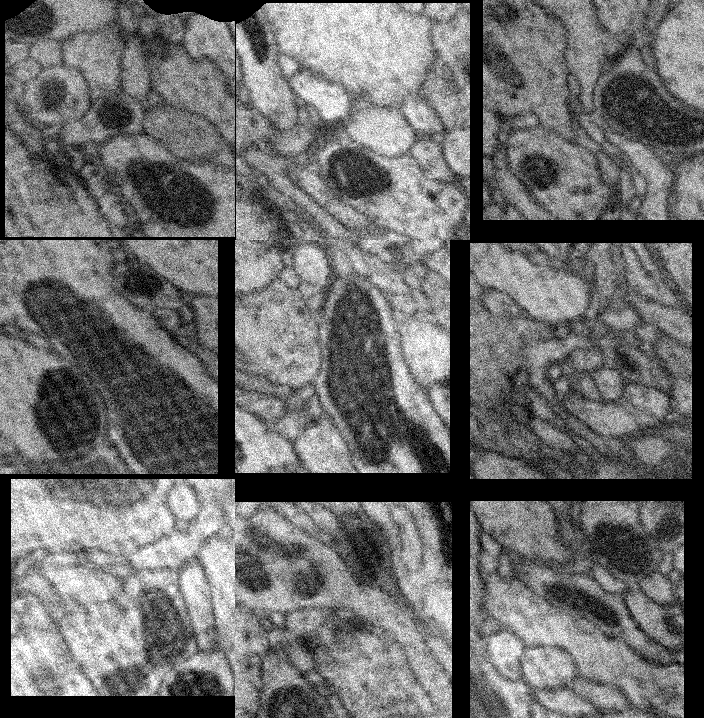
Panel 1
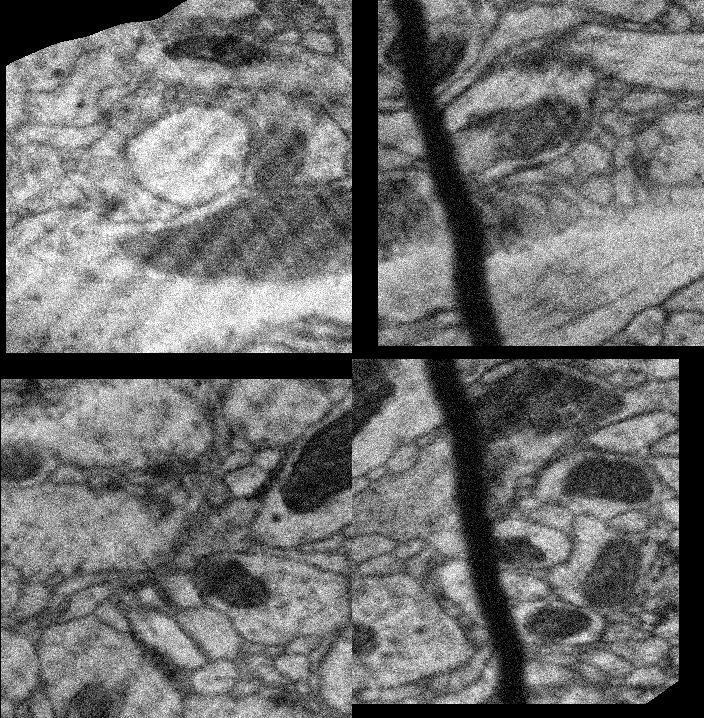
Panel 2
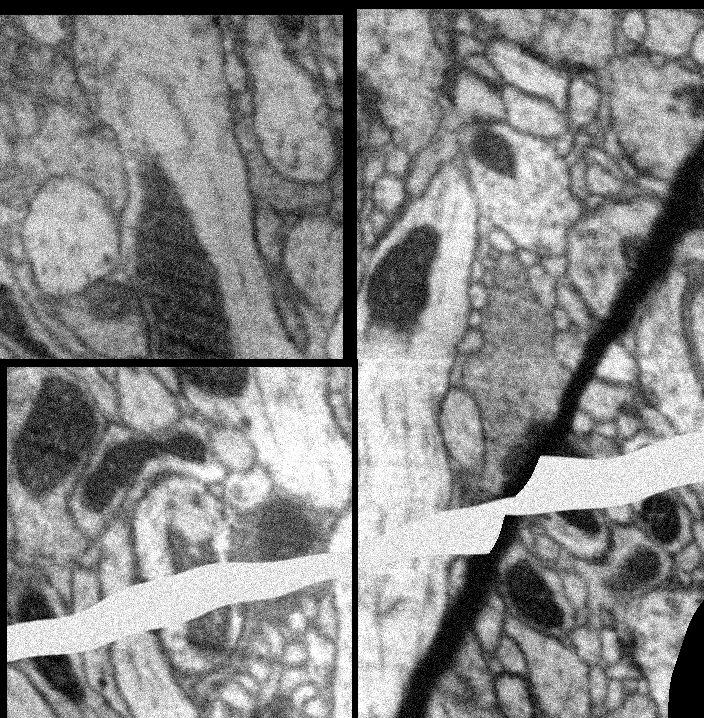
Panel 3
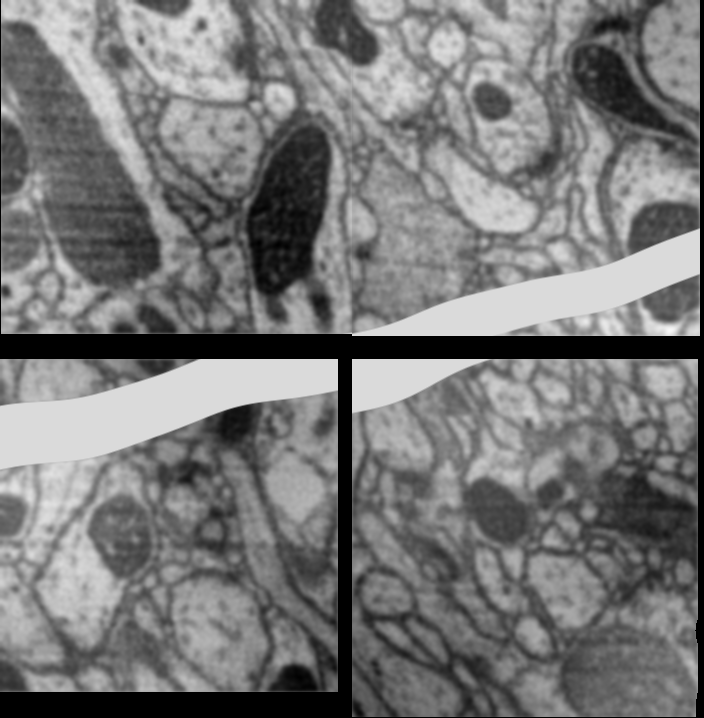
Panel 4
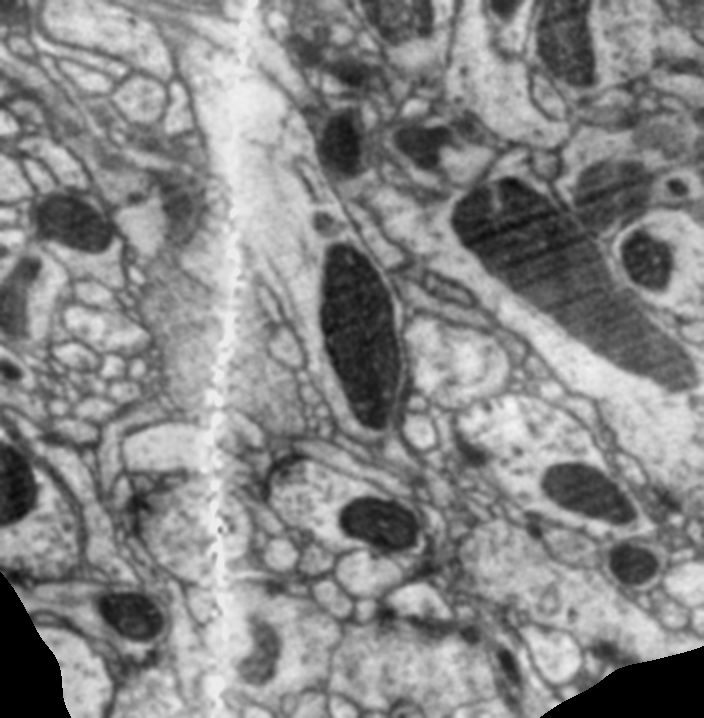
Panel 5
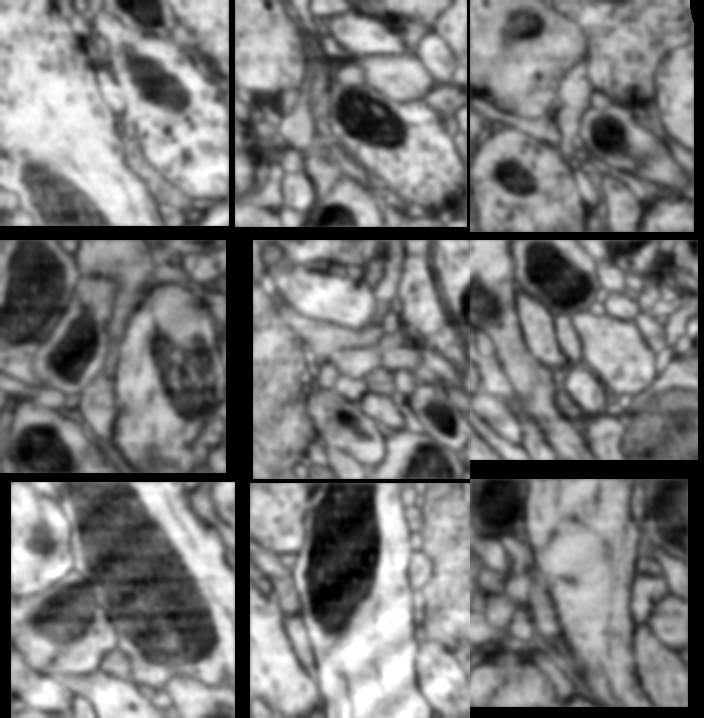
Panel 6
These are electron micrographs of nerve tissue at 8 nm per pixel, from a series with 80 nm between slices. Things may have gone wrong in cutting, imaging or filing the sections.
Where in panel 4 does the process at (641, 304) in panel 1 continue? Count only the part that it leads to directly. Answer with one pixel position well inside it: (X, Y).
(615, 331)

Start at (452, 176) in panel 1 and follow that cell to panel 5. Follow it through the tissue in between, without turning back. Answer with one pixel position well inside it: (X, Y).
(315, 562)

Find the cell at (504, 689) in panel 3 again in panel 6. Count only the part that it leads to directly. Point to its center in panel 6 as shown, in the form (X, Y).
(586, 389)

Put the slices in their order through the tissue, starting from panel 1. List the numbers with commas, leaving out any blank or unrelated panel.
1, 4, 5, 6, 2, 3

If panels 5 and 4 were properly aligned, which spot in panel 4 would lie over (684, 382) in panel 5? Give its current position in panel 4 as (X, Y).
(12, 32)

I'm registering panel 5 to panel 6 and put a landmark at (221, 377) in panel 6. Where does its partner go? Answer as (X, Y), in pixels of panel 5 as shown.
(358, 13)

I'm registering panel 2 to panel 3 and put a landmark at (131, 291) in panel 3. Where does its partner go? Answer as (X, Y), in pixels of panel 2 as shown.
(268, 188)

